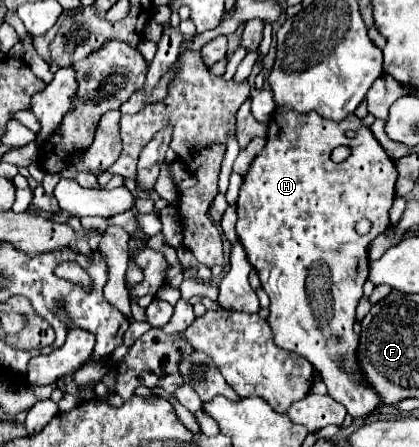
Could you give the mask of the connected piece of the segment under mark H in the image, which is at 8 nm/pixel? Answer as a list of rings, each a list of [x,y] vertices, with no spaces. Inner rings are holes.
[[[280,108],[268,122],[266,146],[252,160],[240,186],[236,232],[248,254],[248,262],[258,270],[262,288],[270,296],[268,324],[272,326],[274,342],[284,350],[308,358],[328,386],[328,394],[354,418],[364,418],[382,404],[364,382],[364,376],[360,376],[356,360],[358,336],[352,328],[356,322],[354,308],[362,298],[362,286],[368,278],[368,246],[390,226],[388,210],[394,202],[396,178],[398,170],[392,158],[374,138],[372,130],[362,126],[362,118],[356,114],[336,122],[324,120],[314,112],[300,116],[298,112],[284,112]],[[342,144],[352,148],[352,156],[336,164],[330,160],[330,152]],[[360,218],[368,218],[374,224],[374,234],[360,236],[354,230]]]

